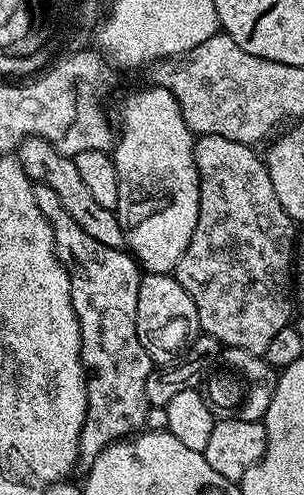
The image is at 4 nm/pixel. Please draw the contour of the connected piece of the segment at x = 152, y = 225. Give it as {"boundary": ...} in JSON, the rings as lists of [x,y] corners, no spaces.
{"boundary":[[[151,84],[148,90],[135,90],[127,98],[123,111],[119,114],[119,126],[117,137],[113,147],[113,157],[117,168],[117,180],[119,181],[119,199],[115,213],[119,216],[121,232],[126,249],[132,258],[139,263],[140,267],[149,274],[171,274],[175,265],[185,256],[185,248],[189,248],[189,240],[193,240],[197,228],[197,216],[199,215],[199,170],[195,167],[195,143],[196,135],[185,124],[185,116],[177,104],[177,100],[165,88]]]}

